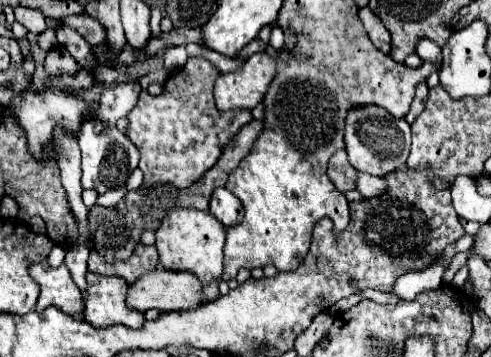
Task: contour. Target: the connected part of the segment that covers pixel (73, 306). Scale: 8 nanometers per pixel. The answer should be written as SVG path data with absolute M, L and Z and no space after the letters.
M42 261L30 267L30 277L40 285L40 297L36 303L38 313L50 305L58 307L66 315L74 315L84 309L82 293L72 281L66 265L54 269L46 261Z

